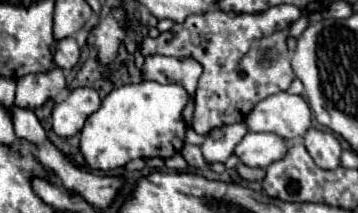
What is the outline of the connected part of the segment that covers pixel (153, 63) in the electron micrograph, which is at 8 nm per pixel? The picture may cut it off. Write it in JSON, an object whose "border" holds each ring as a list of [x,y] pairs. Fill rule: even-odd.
{"border":[[[151,55],[145,59],[143,67],[143,77],[153,79],[159,83],[179,83],[187,89],[189,95],[195,93],[197,81],[203,73],[203,67],[197,59],[175,59],[175,57],[165,57],[165,55]]]}

